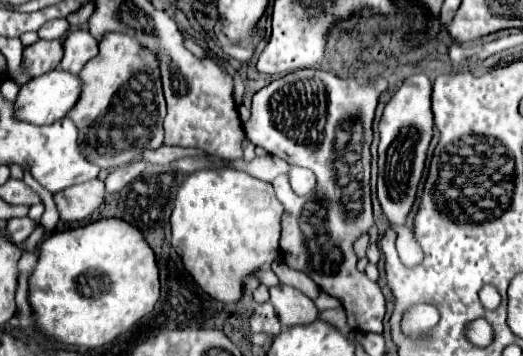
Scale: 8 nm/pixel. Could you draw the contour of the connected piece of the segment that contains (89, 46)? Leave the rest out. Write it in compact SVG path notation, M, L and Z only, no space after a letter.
M74 30L64 40L64 58L60 62L60 70L78 74L82 66L98 54L98 42L90 36L88 30Z

